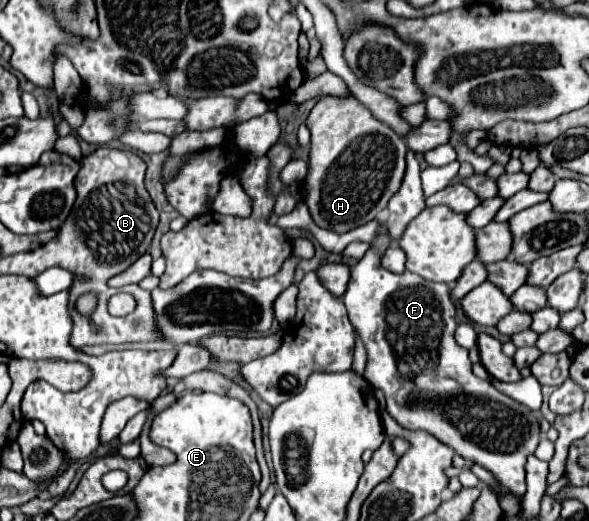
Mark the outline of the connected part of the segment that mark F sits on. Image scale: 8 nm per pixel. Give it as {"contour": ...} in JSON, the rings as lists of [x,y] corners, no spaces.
{"contour":[[[382,228],[380,234],[378,234],[378,238],[376,238],[376,242],[374,242],[374,246],[372,246],[372,248],[366,252],[366,256],[352,268],[350,282],[348,282],[348,290],[346,290],[344,296],[342,296],[342,300],[344,300],[344,304],[346,304],[346,310],[348,310],[348,318],[350,318],[352,326],[358,330],[358,334],[360,334],[364,346],[366,346],[368,362],[366,362],[364,378],[366,378],[374,388],[380,388],[380,390],[384,392],[384,396],[386,396],[386,408],[388,408],[390,416],[392,416],[400,426],[404,426],[404,428],[408,428],[408,430],[424,430],[424,432],[436,436],[442,444],[450,446],[450,448],[452,448],[456,454],[460,454],[464,460],[476,462],[476,464],[480,464],[482,468],[486,468],[486,470],[494,476],[494,480],[496,480],[496,484],[498,484],[496,488],[490,486],[490,490],[492,490],[494,494],[514,494],[518,500],[522,500],[524,494],[526,494],[524,464],[526,464],[526,458],[528,458],[530,454],[534,454],[534,450],[536,450],[536,446],[538,446],[538,442],[540,442],[540,424],[538,424],[536,414],[530,412],[526,406],[518,404],[516,400],[510,400],[510,396],[498,392],[498,390],[492,386],[492,382],[480,380],[480,378],[476,378],[476,376],[472,374],[472,362],[470,362],[470,358],[468,358],[468,350],[460,348],[460,346],[456,344],[456,340],[454,340],[456,320],[454,320],[454,304],[452,304],[450,294],[448,294],[450,288],[448,288],[446,284],[428,282],[428,280],[424,280],[424,278],[420,278],[420,276],[416,276],[416,274],[412,274],[412,272],[408,272],[408,270],[406,270],[404,274],[392,274],[392,272],[384,270],[384,268],[380,266],[380,256],[382,256],[382,252],[384,252],[386,248],[388,248],[388,236],[386,236],[386,230]]]}

